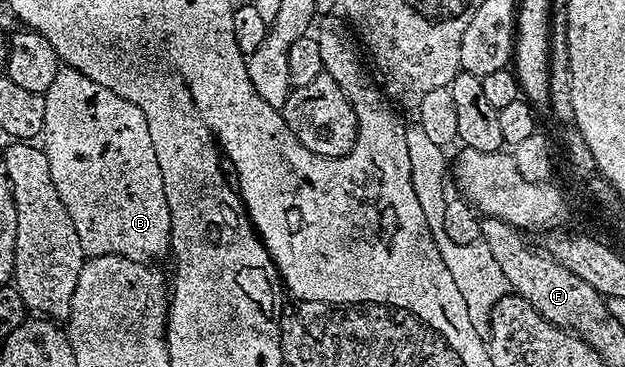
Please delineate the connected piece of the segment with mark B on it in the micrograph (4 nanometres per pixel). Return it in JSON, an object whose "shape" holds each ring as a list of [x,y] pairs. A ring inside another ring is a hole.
{"shape":[[[59,65],[55,78],[44,94],[44,128],[40,135],[42,151],[48,156],[48,168],[52,172],[52,184],[56,184],[56,192],[60,192],[60,200],[64,200],[64,208],[68,208],[68,216],[72,216],[72,224],[76,224],[76,236],[80,236],[80,248],[83,255],[95,258],[105,254],[119,254],[133,262],[153,263],[154,258],[162,258],[171,253],[170,249],[170,213],[168,200],[164,196],[164,176],[160,176],[160,163],[156,161],[156,148],[152,148],[152,132],[148,132],[148,120],[144,120],[144,112],[132,104],[132,100],[124,100],[124,96],[116,96],[112,88],[104,88],[104,84],[96,84],[84,72],[76,72],[76,68]]]}

